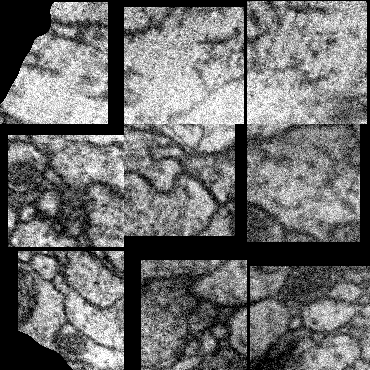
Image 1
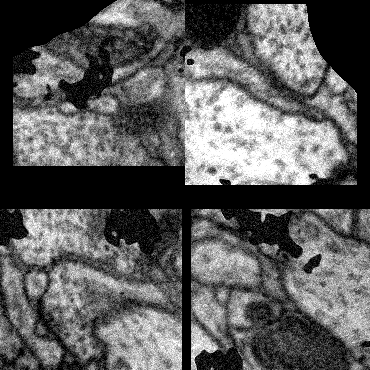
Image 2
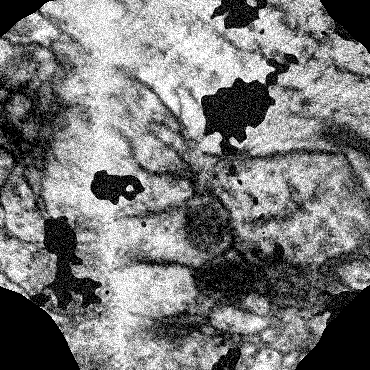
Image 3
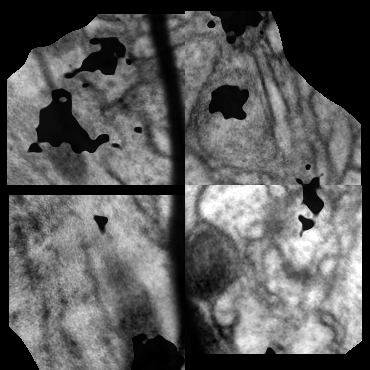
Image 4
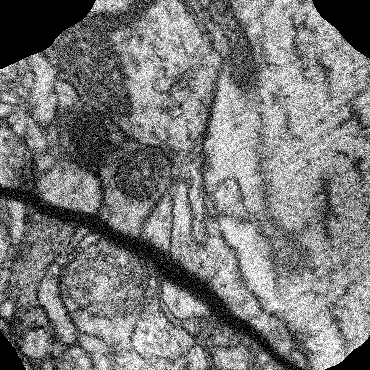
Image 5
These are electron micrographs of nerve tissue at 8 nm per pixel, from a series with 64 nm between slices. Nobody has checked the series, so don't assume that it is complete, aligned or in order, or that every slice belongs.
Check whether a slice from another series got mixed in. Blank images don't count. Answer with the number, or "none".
2

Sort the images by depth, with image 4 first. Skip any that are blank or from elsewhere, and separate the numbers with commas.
4, 5, 3, 1

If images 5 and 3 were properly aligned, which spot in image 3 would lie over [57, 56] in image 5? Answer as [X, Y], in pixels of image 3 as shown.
[296, 315]

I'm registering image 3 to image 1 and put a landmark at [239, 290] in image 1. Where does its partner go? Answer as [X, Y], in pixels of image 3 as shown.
[155, 246]

